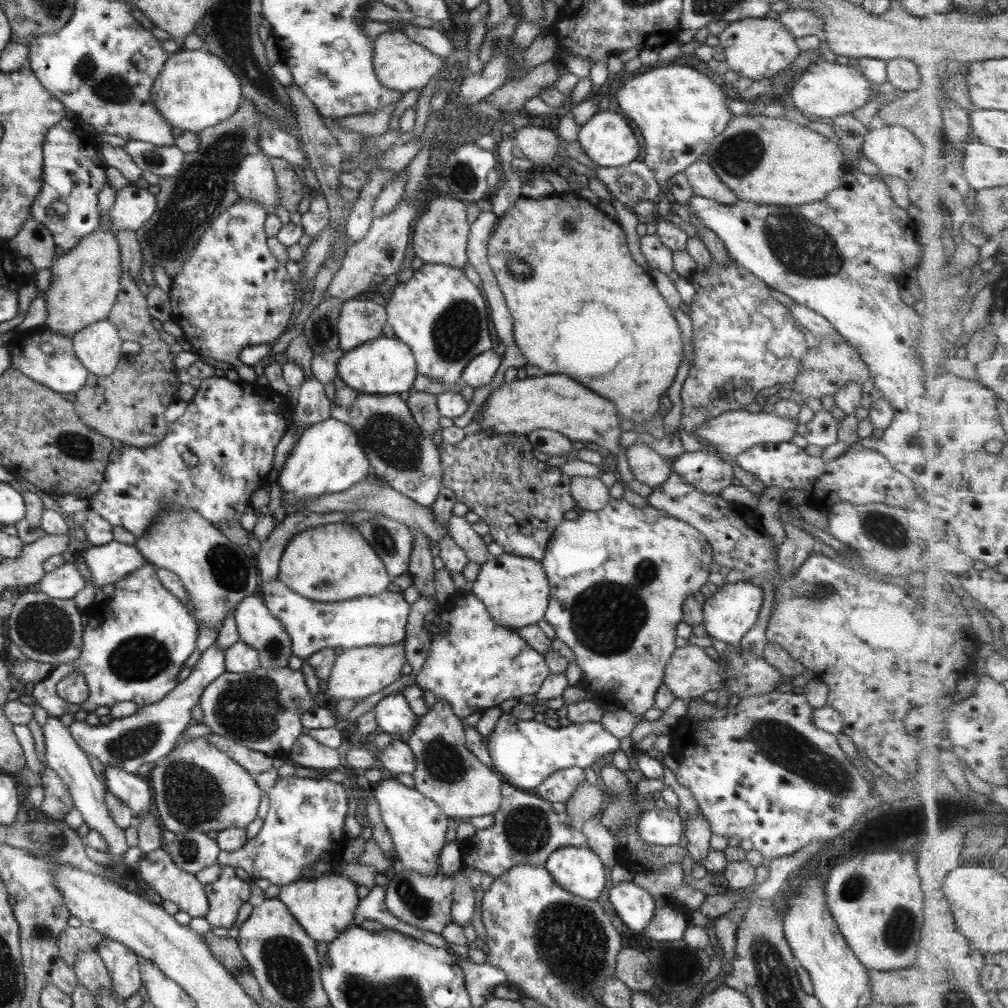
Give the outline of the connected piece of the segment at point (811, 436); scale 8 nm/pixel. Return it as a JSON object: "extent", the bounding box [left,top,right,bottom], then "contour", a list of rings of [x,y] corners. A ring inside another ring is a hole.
{"extent":[795,409,837,448],"contour":[[[821,409],[813,413],[811,420],[805,424],[795,426],[795,433],[803,436],[809,446],[820,446],[825,448],[829,444],[836,442],[837,422],[831,413]]]}

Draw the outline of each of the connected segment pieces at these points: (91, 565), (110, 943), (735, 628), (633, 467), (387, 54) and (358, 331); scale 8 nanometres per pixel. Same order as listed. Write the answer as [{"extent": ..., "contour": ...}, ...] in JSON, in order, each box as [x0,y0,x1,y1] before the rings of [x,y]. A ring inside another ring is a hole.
[{"extent":[73,541,147,612],"contour":[[[116,541],[82,545],[82,552],[77,558],[84,561],[91,574],[91,580],[84,582],[83,589],[73,598],[81,612],[99,598],[103,586],[115,585],[119,579],[147,563],[135,546]]]},{"extent":[96,938,140,1000],"contour":[[[102,938],[96,953],[111,978],[113,992],[119,1000],[125,1000],[137,993],[140,987],[139,964],[133,951],[110,938]]]},{"extent":[701,581,763,646],"contour":[[[743,581],[735,582],[735,584],[723,584],[720,590],[717,590],[716,594],[713,594],[710,598],[705,599],[705,603],[703,603],[702,607],[703,621],[701,626],[705,628],[707,636],[721,640],[721,642],[724,642],[725,645],[737,646],[739,644],[739,640],[743,638],[743,635],[757,621],[762,600],[763,592],[760,586]]]},{"extent":[625,441,671,488],"contour":[[[638,441],[625,447],[629,470],[639,482],[655,488],[671,474],[670,462]]]},{"extent":[371,30,444,93],"contour":[[[401,30],[383,32],[373,41],[373,52],[371,52],[371,64],[373,74],[377,81],[391,90],[398,90],[405,93],[407,90],[421,90],[429,82],[429,78],[438,74],[444,59],[431,54],[420,44],[407,38]]]},{"extent":[337,299,386,352],"contour":[[[349,299],[341,304],[341,312],[337,318],[338,348],[344,352],[353,350],[356,346],[379,338],[382,336],[381,330],[386,324],[385,308],[370,300]]]}]

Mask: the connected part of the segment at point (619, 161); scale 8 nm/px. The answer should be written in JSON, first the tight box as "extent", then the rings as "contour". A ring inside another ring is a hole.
{"extent":[577,110,641,168],"contour":[[[605,110],[597,112],[593,117],[579,128],[577,141],[585,155],[597,166],[602,168],[617,168],[634,162],[641,146],[631,130],[629,121],[620,114]]]}

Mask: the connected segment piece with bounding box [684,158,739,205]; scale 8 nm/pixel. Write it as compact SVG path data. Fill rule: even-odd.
M703 158L687 166L684 174L692 192L703 198L713 199L722 205L731 205L739 201L737 196L719 181Z

